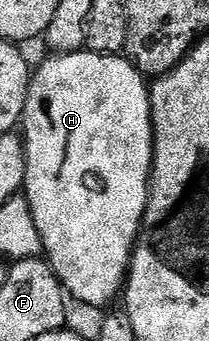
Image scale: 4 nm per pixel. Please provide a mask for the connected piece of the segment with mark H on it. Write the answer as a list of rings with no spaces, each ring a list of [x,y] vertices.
[[[59,54],[49,56],[41,67],[32,71],[29,80],[29,95],[23,119],[23,141],[25,143],[25,185],[23,196],[28,200],[35,220],[35,228],[41,237],[41,248],[53,274],[65,287],[70,299],[78,298],[85,306],[108,307],[113,297],[122,293],[129,273],[129,262],[133,258],[133,245],[141,230],[141,221],[149,203],[149,180],[153,173],[153,113],[149,103],[149,86],[142,74],[128,57],[115,54]]]

